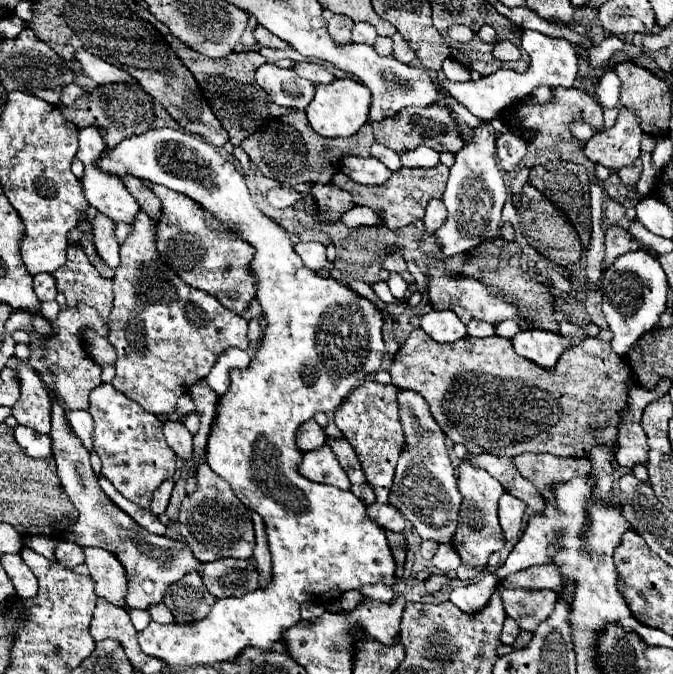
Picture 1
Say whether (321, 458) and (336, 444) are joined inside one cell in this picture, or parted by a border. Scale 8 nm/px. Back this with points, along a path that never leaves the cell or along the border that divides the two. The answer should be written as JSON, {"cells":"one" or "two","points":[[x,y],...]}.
{"cells":"two","points":[[326,445],[337,456],[342,471],[345,471],[346,477],[349,478],[352,485]]}

